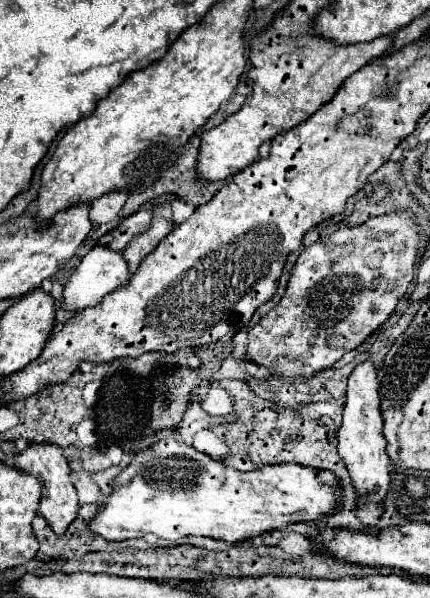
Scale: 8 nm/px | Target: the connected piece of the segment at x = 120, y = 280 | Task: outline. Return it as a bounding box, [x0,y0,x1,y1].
[61,246,129,312]

